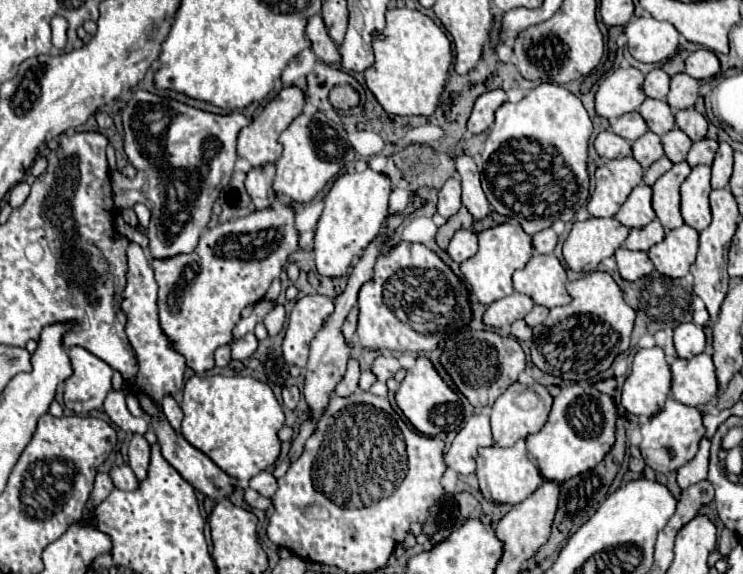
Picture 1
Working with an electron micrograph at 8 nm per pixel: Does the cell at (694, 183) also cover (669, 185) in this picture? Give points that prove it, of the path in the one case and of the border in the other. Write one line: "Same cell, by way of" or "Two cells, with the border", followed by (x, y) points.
Two cells, with the border (684, 223), (680, 209), (680, 187), (681, 184), (685, 181), (685, 178), (689, 176), (692, 169)

